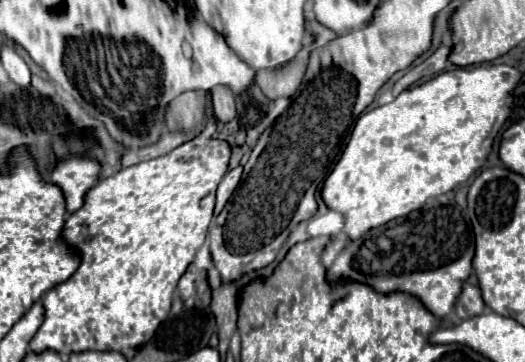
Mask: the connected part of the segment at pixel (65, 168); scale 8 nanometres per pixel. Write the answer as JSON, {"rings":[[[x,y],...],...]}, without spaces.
{"rings":[[[88,155],[62,157],[52,171],[52,183],[62,187],[68,213],[74,213],[84,203],[84,197],[92,185],[98,183],[100,163]]]}

